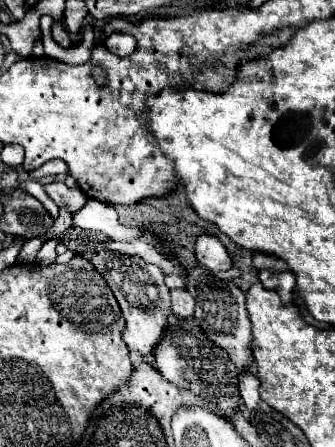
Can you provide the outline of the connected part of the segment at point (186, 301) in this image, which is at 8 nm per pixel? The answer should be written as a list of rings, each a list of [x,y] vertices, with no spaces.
[[[172,291],[172,311],[178,319],[188,319],[194,315],[196,301],[188,291]]]

